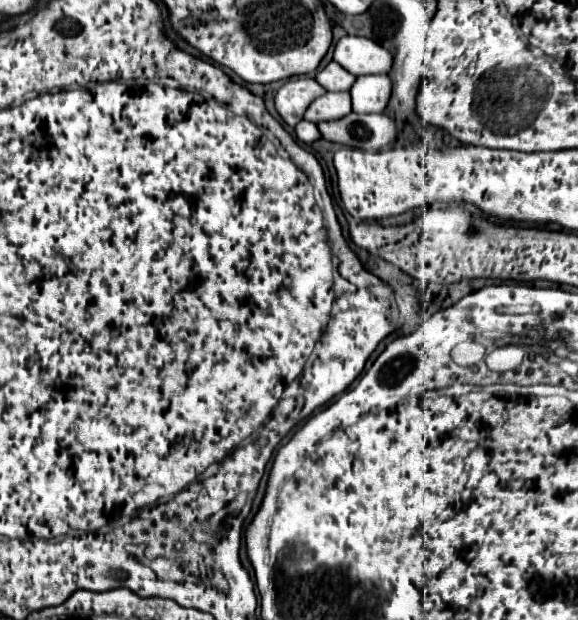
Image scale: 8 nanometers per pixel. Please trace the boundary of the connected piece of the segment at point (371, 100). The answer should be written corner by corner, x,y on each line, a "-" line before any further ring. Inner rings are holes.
388,73
360,75
352,89
352,109
354,113
382,113
390,99
392,81

